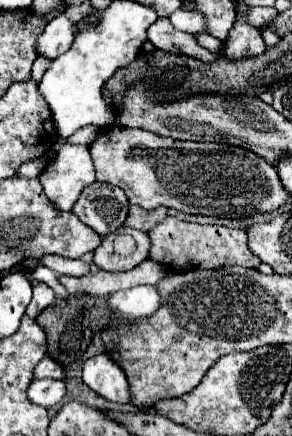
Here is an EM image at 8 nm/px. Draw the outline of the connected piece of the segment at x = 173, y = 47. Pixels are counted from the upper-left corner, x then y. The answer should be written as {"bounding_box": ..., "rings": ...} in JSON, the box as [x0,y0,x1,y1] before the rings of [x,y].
{"bounding_box":[147,17,219,61],"rings":[[[159,17],[157,23],[153,23],[147,31],[147,39],[157,47],[157,49],[163,49],[163,51],[169,51],[169,53],[181,53],[181,55],[191,55],[195,59],[201,59],[201,61],[215,61],[219,59],[219,53],[211,53],[207,51],[205,47],[201,47],[197,43],[197,39],[189,33],[183,33],[183,31],[177,31],[167,17]]]}

